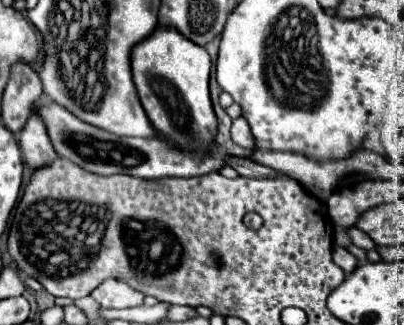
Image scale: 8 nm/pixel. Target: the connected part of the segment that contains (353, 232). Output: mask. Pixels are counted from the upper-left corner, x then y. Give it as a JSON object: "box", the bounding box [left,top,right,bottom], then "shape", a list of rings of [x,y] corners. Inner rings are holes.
{"box":[347,226,375,250],"shape":[[[357,226],[347,228],[347,234],[349,234],[349,238],[351,238],[351,242],[353,242],[355,246],[359,246],[359,248],[363,248],[363,250],[375,248],[375,242],[371,242],[371,238],[369,238],[363,230],[359,230]]]}

